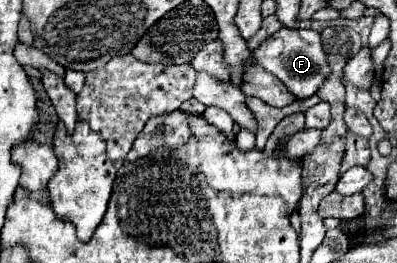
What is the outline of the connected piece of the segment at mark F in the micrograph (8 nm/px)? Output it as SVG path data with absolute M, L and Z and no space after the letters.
M280 28L276 34L266 38L258 48L254 48L252 56L254 56L256 64L260 64L266 72L270 72L278 80L282 80L288 90L294 90L296 98L308 98L308 96L316 94L316 90L322 86L322 82L330 74L326 56L324 56L324 68L322 68L322 42L320 42L320 34L316 30Z

